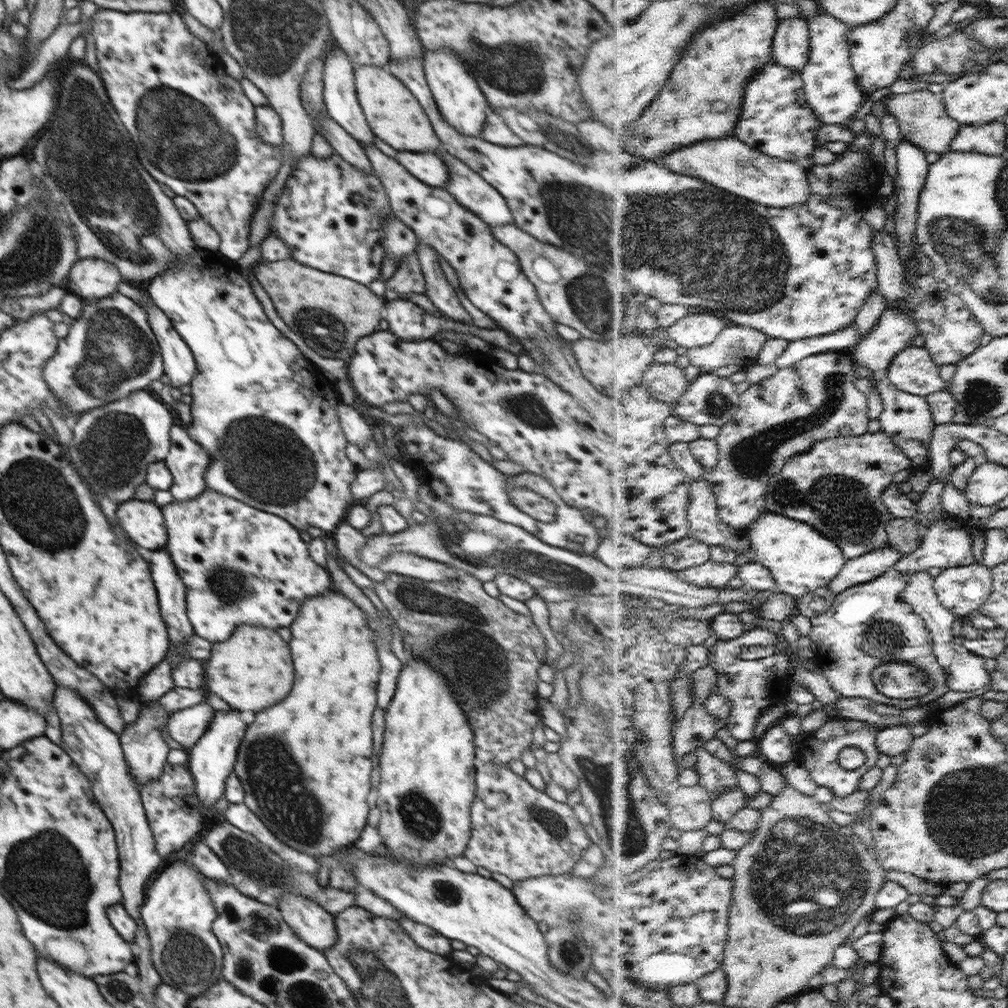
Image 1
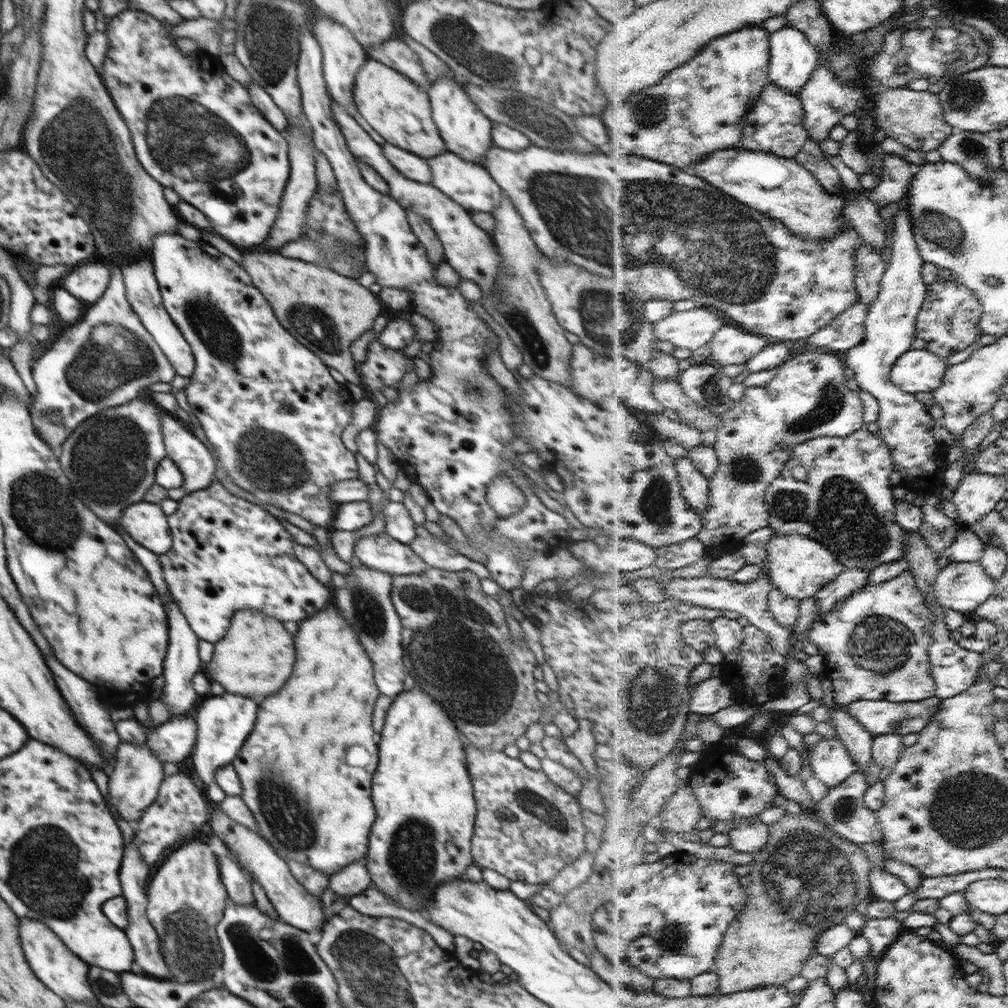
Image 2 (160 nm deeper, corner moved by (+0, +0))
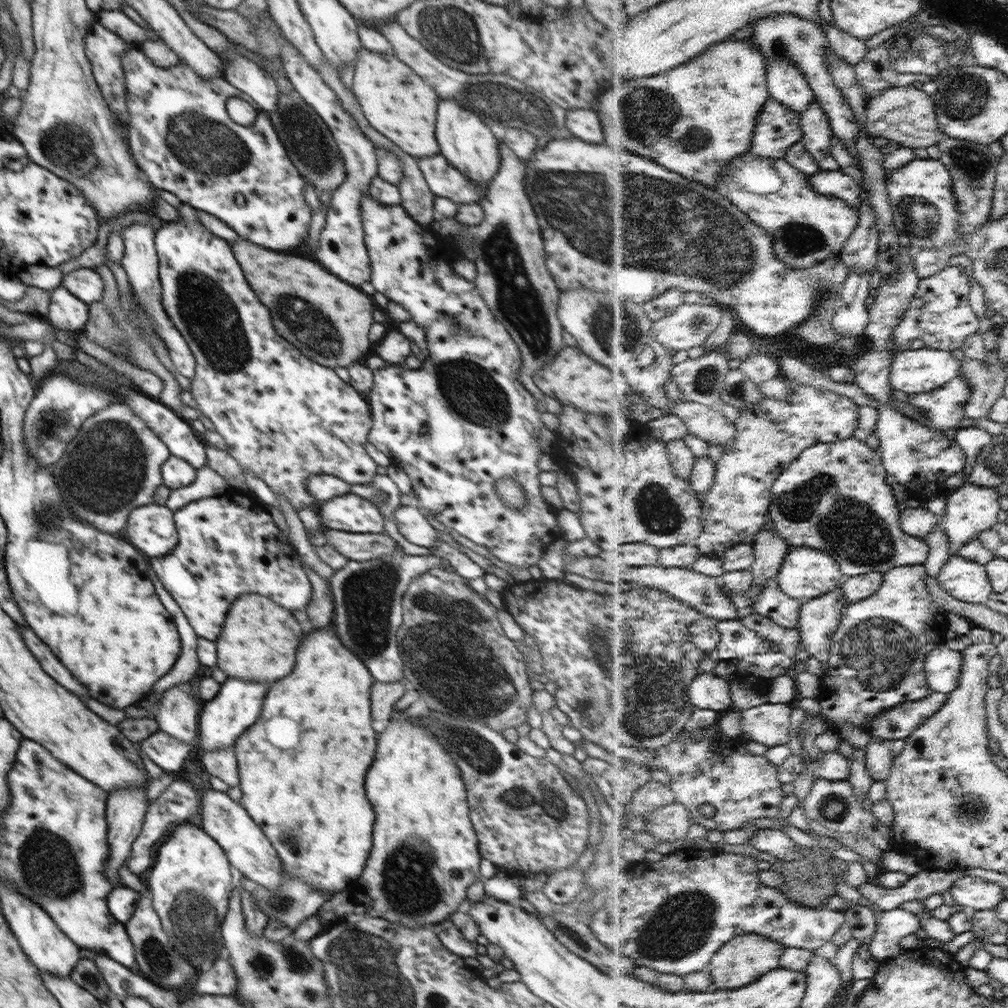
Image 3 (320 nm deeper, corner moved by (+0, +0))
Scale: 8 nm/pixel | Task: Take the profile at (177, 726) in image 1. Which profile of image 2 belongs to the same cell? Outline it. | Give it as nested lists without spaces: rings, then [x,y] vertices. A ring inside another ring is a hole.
[[[190,714],[186,717],[174,717],[148,732],[145,743],[162,764],[169,762],[179,765],[184,759],[191,757],[197,730],[196,719]]]

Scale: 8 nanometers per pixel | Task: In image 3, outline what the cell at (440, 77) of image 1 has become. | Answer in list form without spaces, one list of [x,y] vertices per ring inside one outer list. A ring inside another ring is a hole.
[[[440,98],[437,108],[435,135],[439,153],[446,157],[449,164],[466,175],[481,190],[489,188],[489,183],[499,171],[501,158],[499,140],[478,115],[460,106],[454,98]]]

